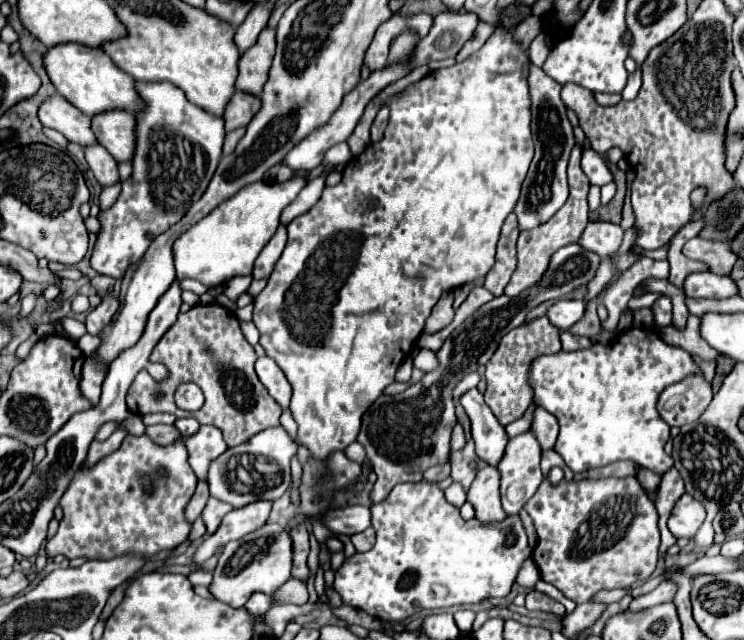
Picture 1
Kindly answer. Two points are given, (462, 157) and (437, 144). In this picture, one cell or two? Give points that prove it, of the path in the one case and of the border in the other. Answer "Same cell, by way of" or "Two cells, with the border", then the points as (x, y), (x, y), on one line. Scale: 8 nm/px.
Same cell, by way of (456, 138)

